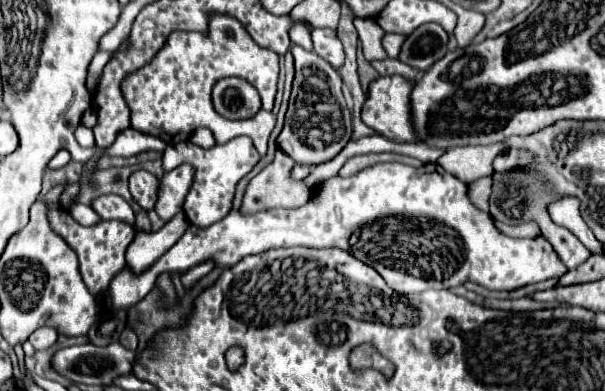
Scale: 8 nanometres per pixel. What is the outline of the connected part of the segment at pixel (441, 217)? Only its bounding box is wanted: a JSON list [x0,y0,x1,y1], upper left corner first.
[109,164,567,310]

